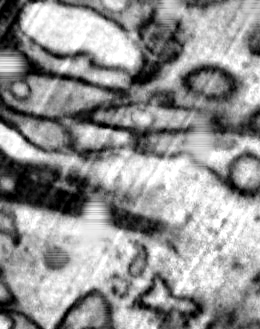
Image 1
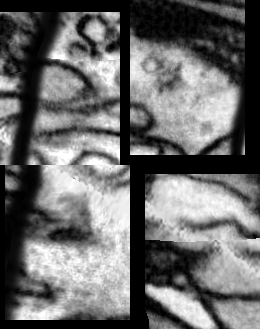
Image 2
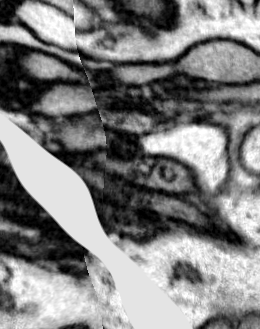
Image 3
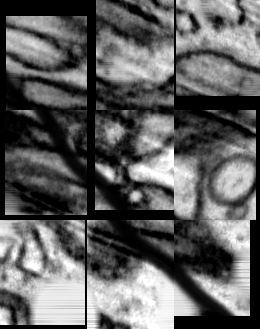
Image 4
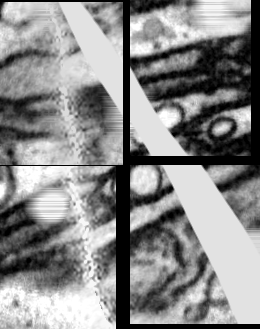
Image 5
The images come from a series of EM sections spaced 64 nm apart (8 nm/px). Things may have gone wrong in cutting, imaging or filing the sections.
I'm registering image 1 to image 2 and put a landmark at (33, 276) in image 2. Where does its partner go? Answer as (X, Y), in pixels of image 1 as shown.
(181, 291)

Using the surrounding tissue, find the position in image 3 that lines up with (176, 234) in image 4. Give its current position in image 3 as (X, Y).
(210, 213)

